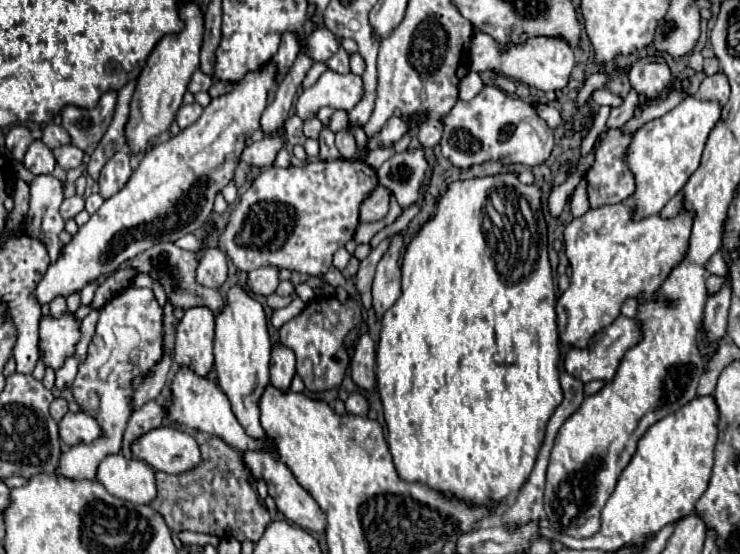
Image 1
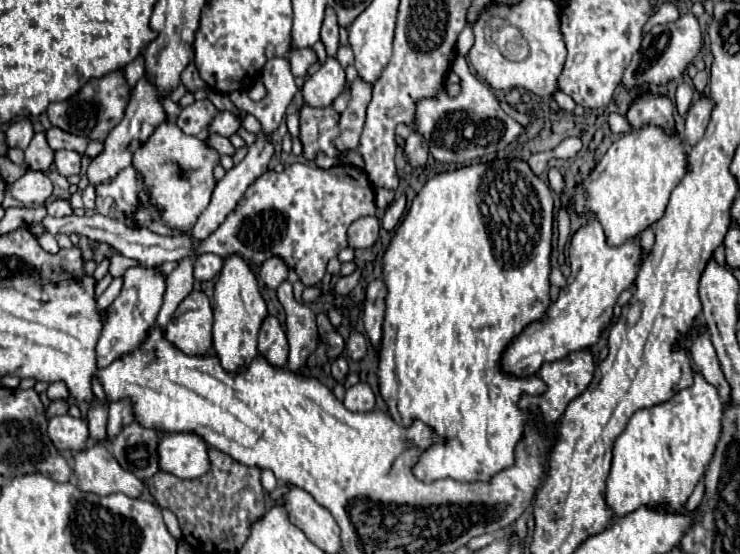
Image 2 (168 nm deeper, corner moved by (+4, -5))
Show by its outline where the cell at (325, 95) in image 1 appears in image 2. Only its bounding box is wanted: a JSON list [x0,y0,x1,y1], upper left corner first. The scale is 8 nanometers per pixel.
[303,58,345,108]

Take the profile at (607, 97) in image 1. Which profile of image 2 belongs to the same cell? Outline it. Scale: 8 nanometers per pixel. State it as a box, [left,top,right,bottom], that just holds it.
[609,114,629,134]

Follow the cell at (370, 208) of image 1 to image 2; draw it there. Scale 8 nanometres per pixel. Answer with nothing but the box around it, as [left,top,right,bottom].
[347,216,381,248]

